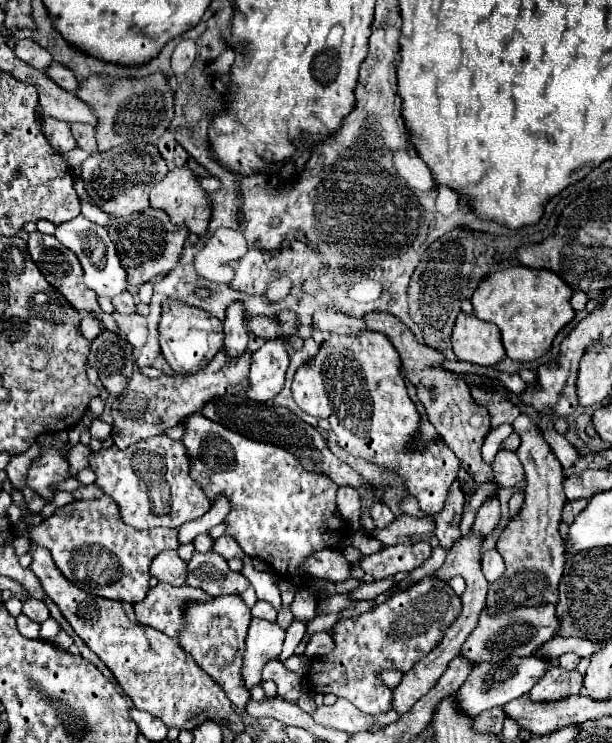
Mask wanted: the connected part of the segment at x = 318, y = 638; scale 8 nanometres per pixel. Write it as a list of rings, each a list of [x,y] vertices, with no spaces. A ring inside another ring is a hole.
[[[322,631],[312,635],[307,643],[304,655],[308,658],[319,658],[333,651],[335,645],[329,633]]]

